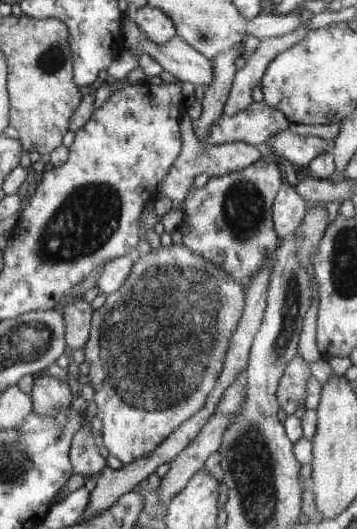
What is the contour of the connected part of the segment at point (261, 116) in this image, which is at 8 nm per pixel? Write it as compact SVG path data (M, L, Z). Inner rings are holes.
M263 101L252 102L245 110L239 111L236 115L229 116L223 113L221 119L210 127L207 141L214 145L241 141L257 146L260 145L260 143L267 143L270 141L274 134L289 129L288 125L290 125L290 121L287 117L284 117L281 111L270 107Z

